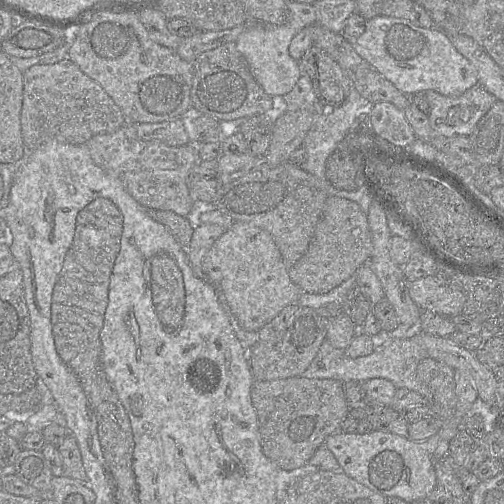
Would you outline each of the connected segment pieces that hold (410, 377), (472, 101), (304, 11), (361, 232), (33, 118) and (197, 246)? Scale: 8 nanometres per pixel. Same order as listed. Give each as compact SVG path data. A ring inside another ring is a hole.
M401 332L395 335L386 335L378 339L371 354L363 357L350 358L344 350L333 347L325 340L313 359L310 366L301 375L309 379L331 379L342 383L349 381L363 383L370 379L385 379L392 382L396 388L406 388L425 398L426 404L432 405L432 392L418 380L416 369L424 359L424 350L415 341L411 341L407 334Z
M480 85L473 86L457 97L444 96L434 90L425 92L430 111L431 128L439 135L470 136L477 122L497 100Z
M287 1L287 8L288 20L284 24L250 23L235 41L236 48L248 63L253 77L270 96L283 96L289 93L302 75L299 62L289 55L289 44L303 28L317 22L313 4Z
M328 197L308 249L300 260L288 269L289 277L303 292L324 294L354 275L363 264L368 264L371 253L371 231L368 226L367 215L353 201L340 197Z
M69 58L55 64L33 65L23 72L20 121L26 150L34 150L47 141L85 144L97 134L114 132L126 124L112 98Z
M201 223L194 225L193 235L189 246L186 248L186 254L194 274L204 281L207 279L202 269L202 259L224 231L217 224Z

